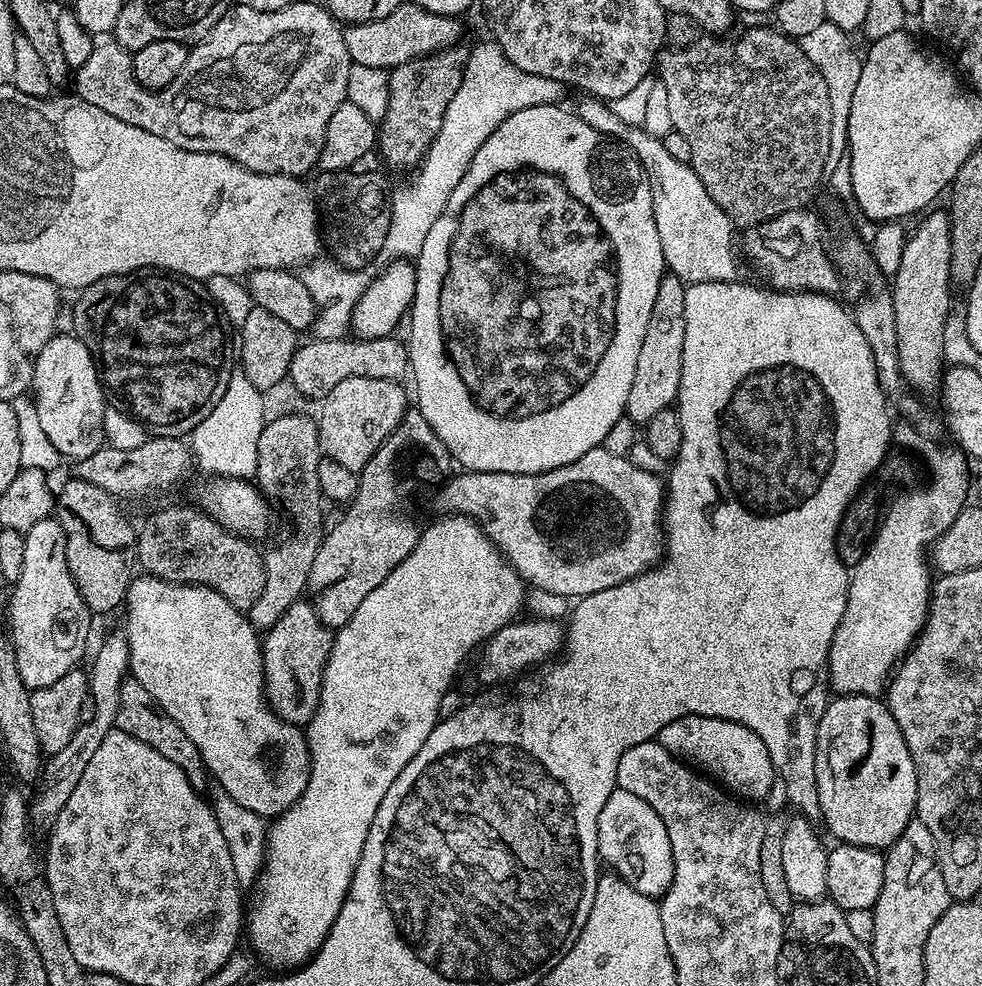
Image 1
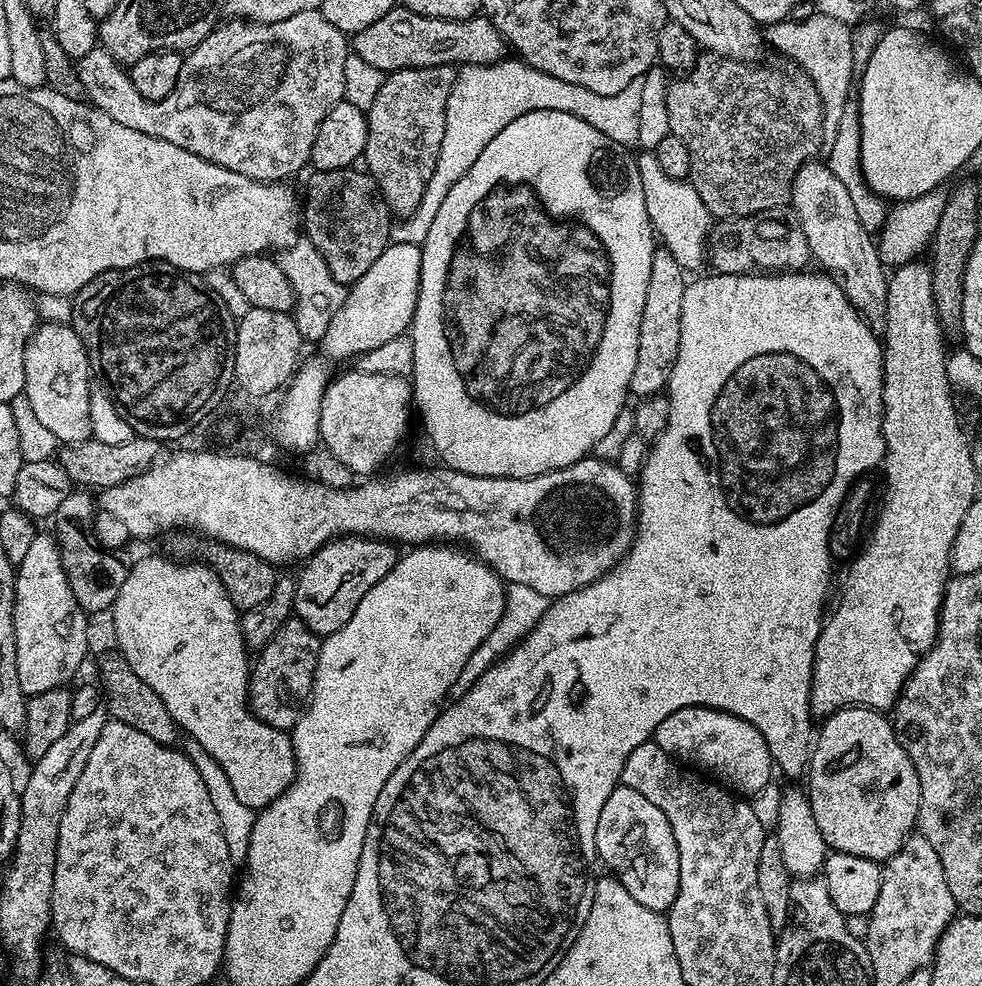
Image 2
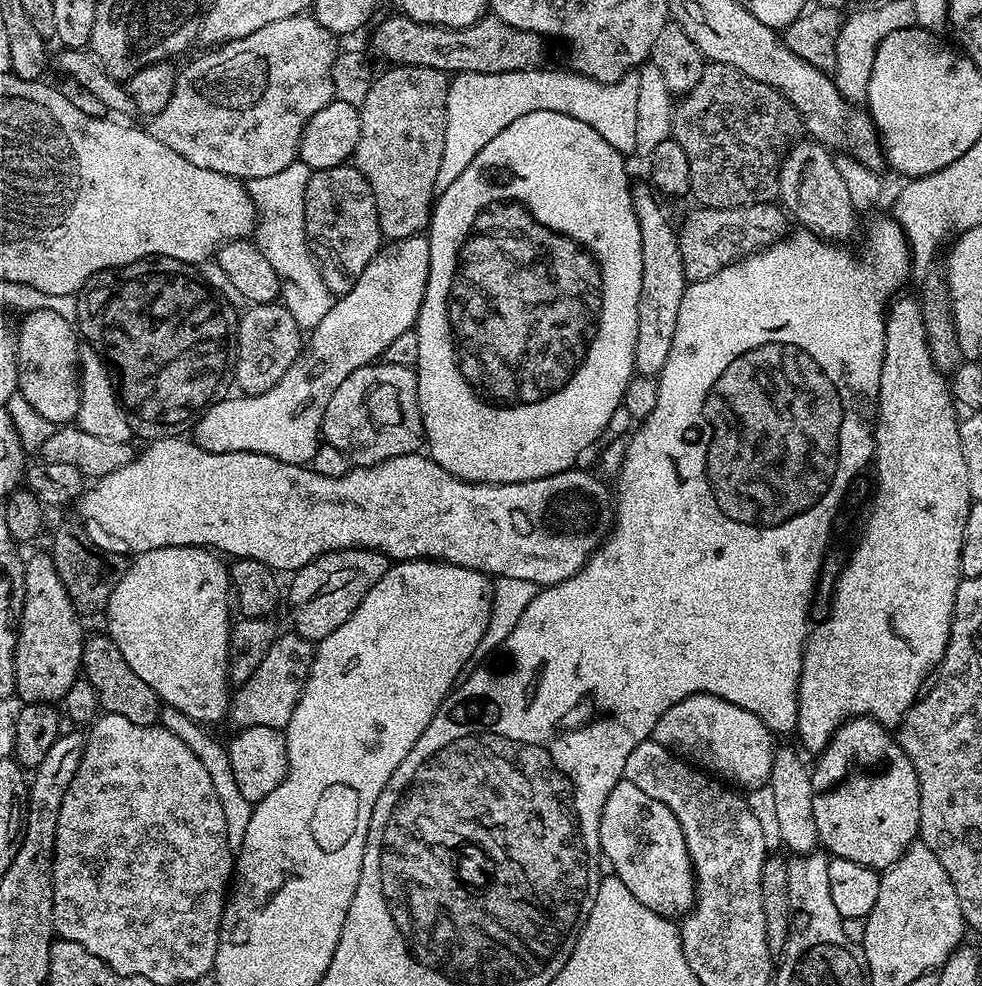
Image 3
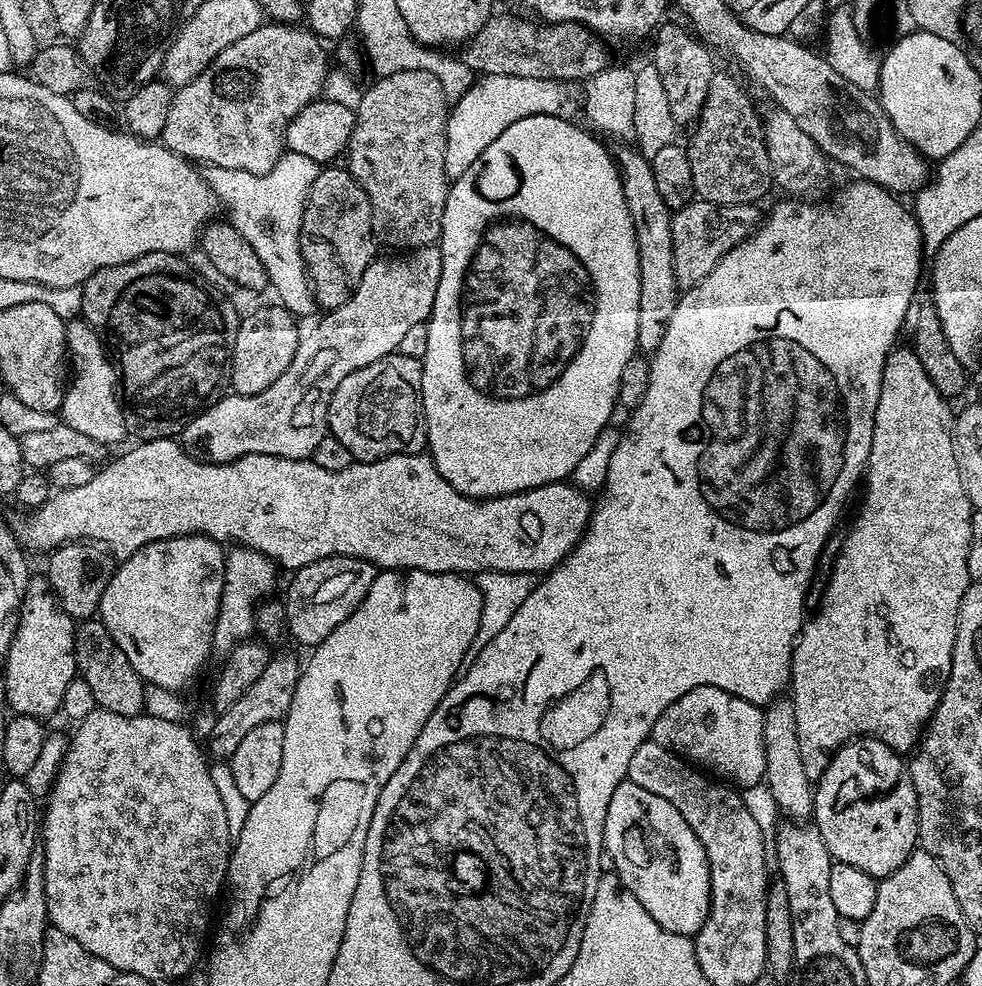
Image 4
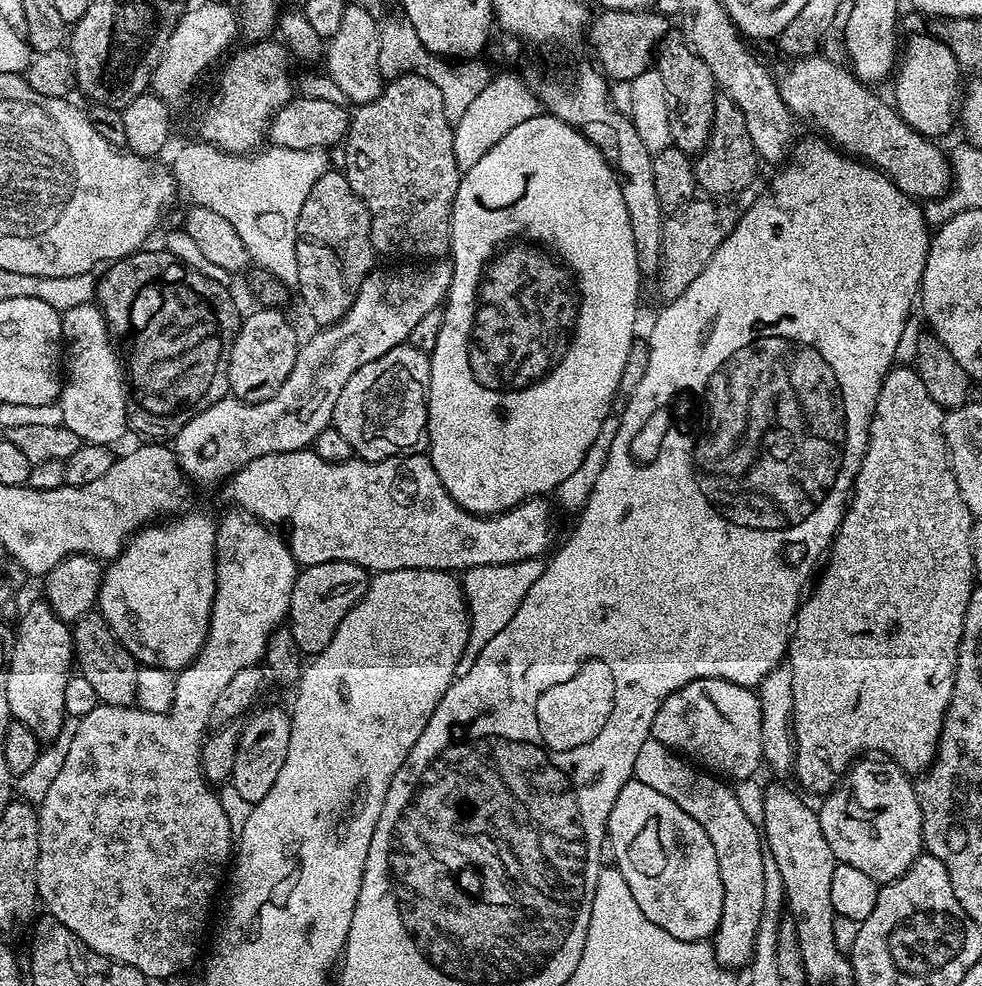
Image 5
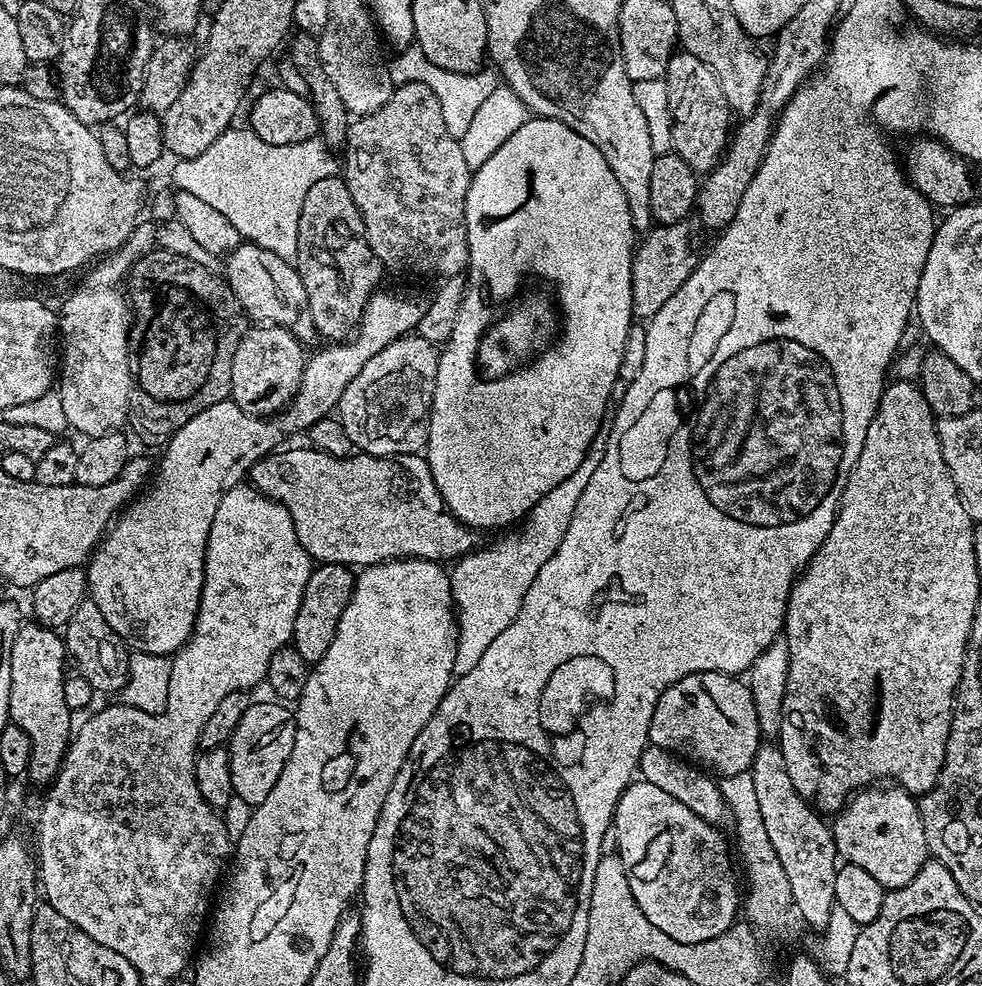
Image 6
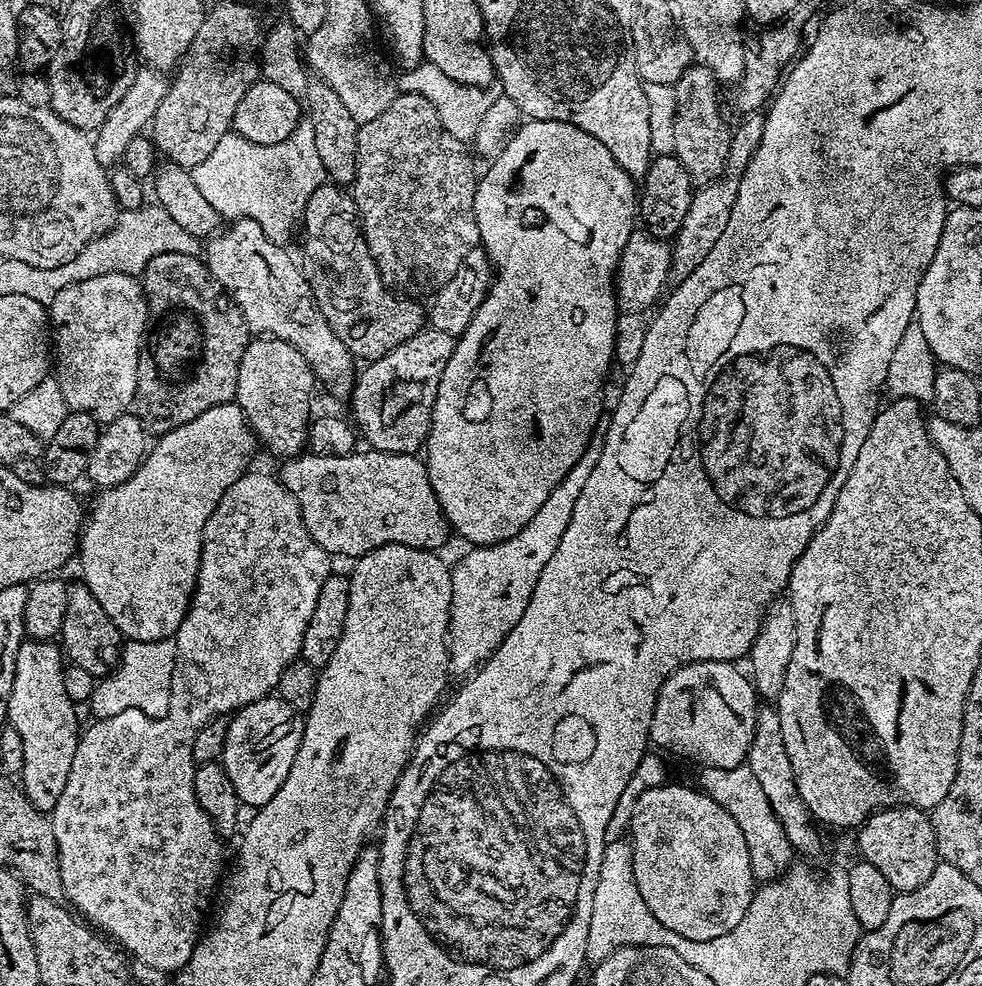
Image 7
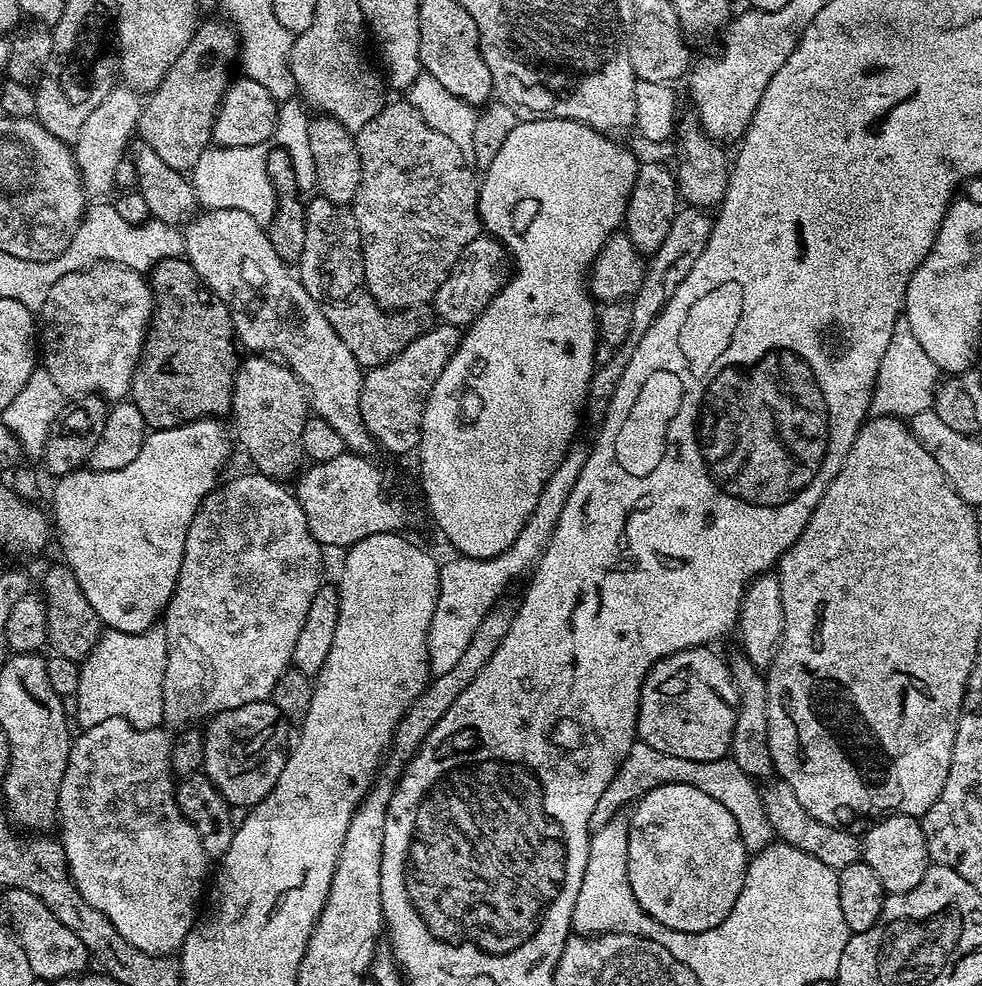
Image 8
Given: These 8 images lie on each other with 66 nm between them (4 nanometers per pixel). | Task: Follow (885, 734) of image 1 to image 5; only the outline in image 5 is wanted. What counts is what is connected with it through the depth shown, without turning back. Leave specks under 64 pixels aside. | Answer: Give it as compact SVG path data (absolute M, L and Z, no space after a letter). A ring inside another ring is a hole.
M861 758L853 763L836 787L823 797L824 805L819 805L818 808L822 834L826 834L826 843L829 844L836 861L870 874L870 878L874 878L881 886L906 874L906 870L910 870L910 866L922 854L924 848L918 788L908 780L911 780L909 773L892 760Z

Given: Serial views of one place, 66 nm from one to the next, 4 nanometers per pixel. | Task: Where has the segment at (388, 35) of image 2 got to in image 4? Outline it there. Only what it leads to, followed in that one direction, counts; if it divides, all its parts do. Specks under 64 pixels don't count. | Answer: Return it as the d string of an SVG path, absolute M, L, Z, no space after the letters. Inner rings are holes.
M493 14L459 53L459 60L480 76L513 76L576 82L601 71L605 41L585 24L537 23L520 16Z

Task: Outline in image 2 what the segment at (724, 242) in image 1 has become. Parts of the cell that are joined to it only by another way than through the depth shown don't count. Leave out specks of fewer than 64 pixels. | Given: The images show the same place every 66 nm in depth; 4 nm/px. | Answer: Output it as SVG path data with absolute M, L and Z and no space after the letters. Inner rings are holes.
M644 150L635 157L636 169L642 178L642 194L646 194L646 214L659 243L674 254L678 266L685 270L706 264L706 241L714 227L714 217L688 180L675 180L658 166L655 151Z

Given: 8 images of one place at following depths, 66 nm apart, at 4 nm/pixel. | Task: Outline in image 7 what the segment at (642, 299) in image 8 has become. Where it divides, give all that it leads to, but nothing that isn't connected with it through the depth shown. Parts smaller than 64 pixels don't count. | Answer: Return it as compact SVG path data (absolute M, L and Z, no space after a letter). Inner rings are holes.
M757 110L747 113L741 120L744 121L731 133L724 171L716 180L697 187L693 191L690 207L686 209L682 224L678 226L675 236L670 241L671 275L676 276L677 281L685 280L700 265L702 258L706 258L706 254L714 248L714 242L722 236L722 230L726 228L726 222L730 220L730 210L734 208L734 198L738 196L740 179L762 138L764 112Z

